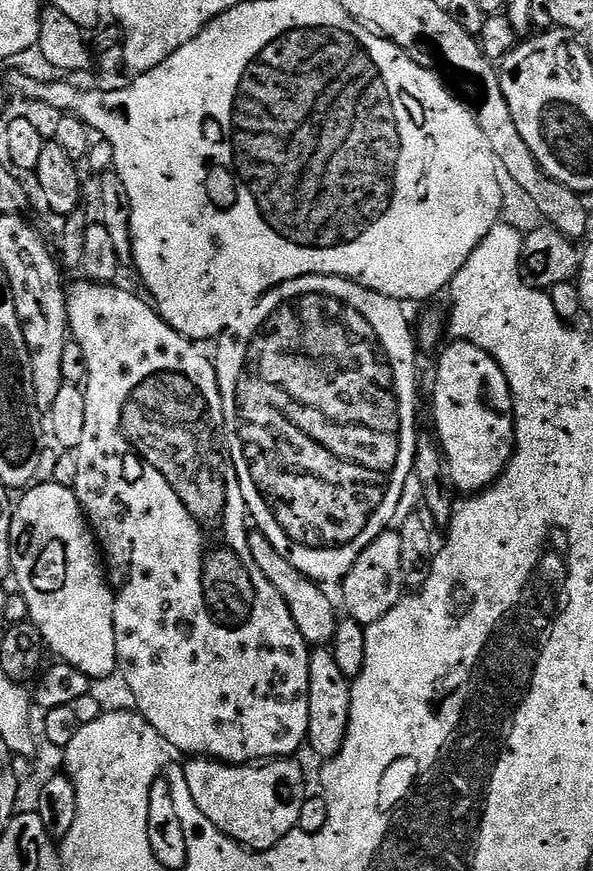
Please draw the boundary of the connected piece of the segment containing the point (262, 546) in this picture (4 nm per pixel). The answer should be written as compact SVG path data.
M259 530L249 531L248 545L250 546L250 554L254 558L258 570L262 570L264 577L275 586L278 594L282 594L282 598L286 602L286 606L290 610L294 622L298 626L298 630L302 630L302 636L306 638L308 645L331 645L335 638L338 608L336 612L331 598L320 589L323 587L317 581L308 579L306 574L302 574L302 570L298 570L298 566L290 566L290 562L286 562L284 556L279 556L263 532Z

